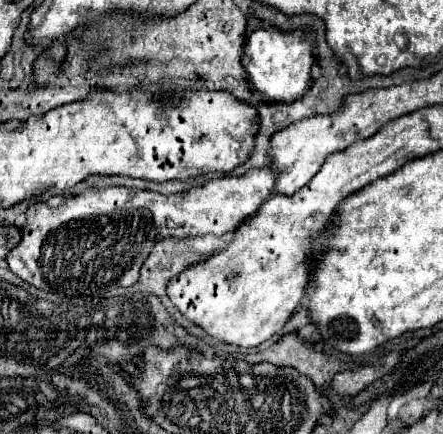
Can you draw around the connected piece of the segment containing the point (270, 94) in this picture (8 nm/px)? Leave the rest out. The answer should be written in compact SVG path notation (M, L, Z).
M257 29L251 33L243 47L241 63L249 75L253 91L261 93L271 103L293 103L309 87L309 73L313 65L315 39L311 31L279 31L279 29Z

